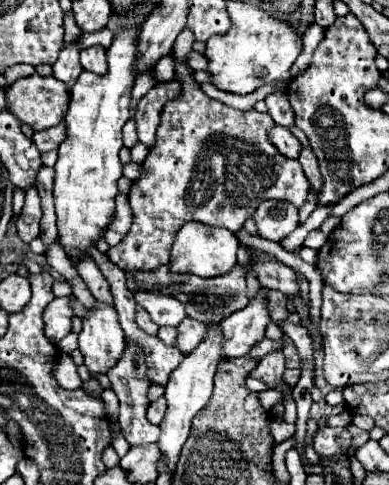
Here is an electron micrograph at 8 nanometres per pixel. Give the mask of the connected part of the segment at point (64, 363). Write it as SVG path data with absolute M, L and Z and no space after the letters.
M60 354L60 358L56 360L56 366L54 366L54 376L62 388L74 390L74 388L82 386L82 380L78 376L76 364L70 358L70 354Z

